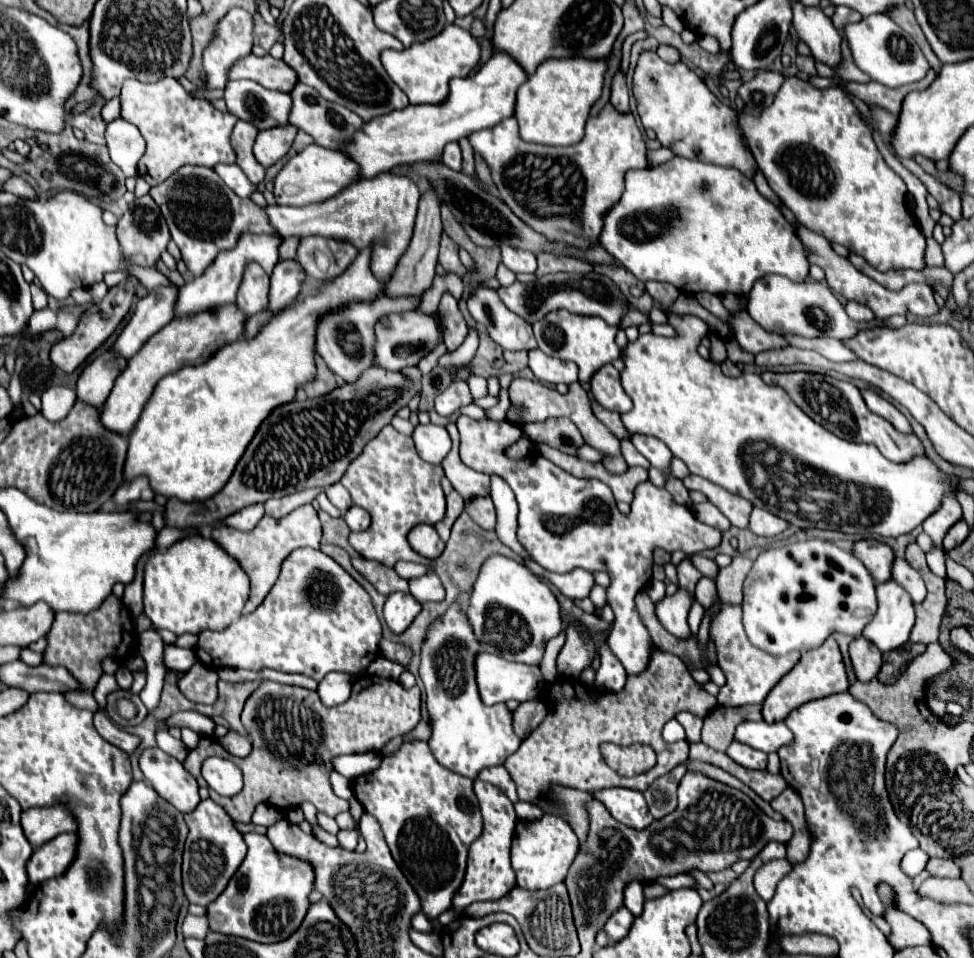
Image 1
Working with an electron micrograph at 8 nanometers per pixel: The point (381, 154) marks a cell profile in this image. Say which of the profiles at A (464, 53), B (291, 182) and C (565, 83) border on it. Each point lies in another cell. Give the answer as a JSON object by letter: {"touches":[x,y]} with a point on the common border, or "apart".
{"A":{"touches":[446,95]},"B":{"touches":[353,160]},"C":{"touches":[515,95]}}

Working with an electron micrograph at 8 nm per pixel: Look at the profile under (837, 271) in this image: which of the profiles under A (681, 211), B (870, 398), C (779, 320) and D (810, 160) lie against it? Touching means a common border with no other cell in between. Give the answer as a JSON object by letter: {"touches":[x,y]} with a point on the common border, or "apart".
{"A":{"touches":[801,243]},"B":"apart","C":{"touches":[834,291]},"D":{"touches":[815,231]}}

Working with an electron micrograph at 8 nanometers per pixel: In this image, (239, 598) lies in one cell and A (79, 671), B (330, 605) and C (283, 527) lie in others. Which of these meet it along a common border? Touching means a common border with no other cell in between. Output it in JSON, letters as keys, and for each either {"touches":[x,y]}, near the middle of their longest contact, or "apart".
{"A":{"touches":[138,643]},"B":{"touches":[223,628]},"C":{"touches":[239,565]}}

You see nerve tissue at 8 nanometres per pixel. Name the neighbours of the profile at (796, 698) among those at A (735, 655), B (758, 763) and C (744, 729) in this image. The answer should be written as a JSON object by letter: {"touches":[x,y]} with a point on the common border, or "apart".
{"A":{"touches":[781,678]},"B":"apart","C":{"touches":[772,722]}}

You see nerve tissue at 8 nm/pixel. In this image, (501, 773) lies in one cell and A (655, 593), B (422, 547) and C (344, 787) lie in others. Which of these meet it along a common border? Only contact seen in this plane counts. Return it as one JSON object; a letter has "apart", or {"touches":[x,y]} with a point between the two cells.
{"A":"apart","B":"apart","C":"apart"}

